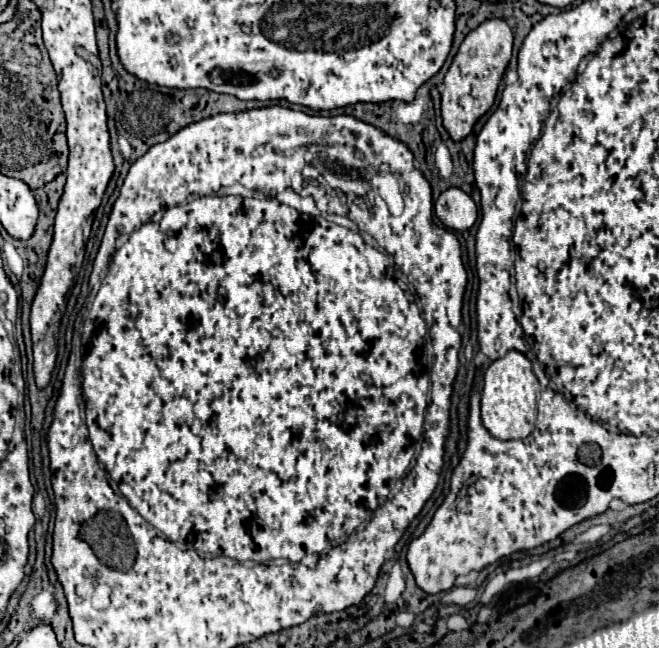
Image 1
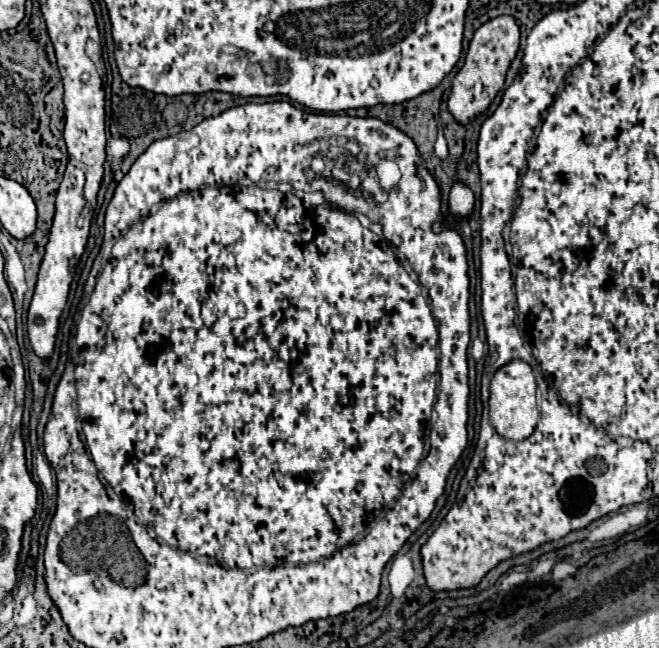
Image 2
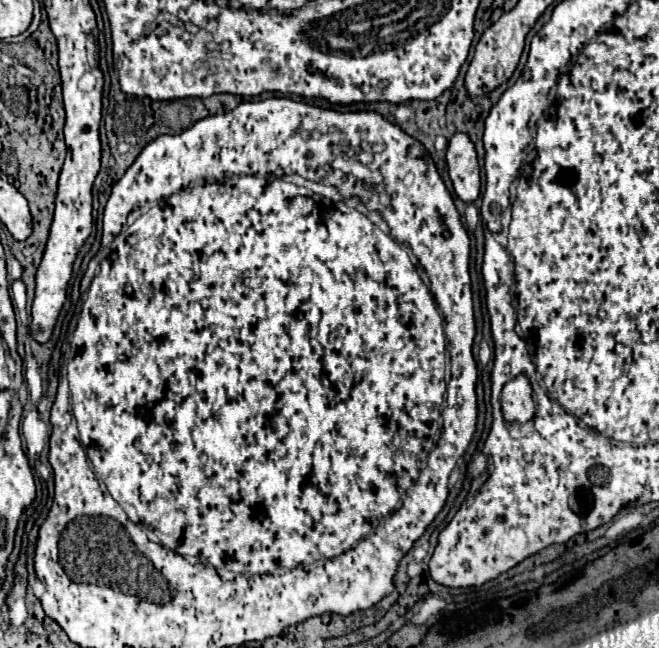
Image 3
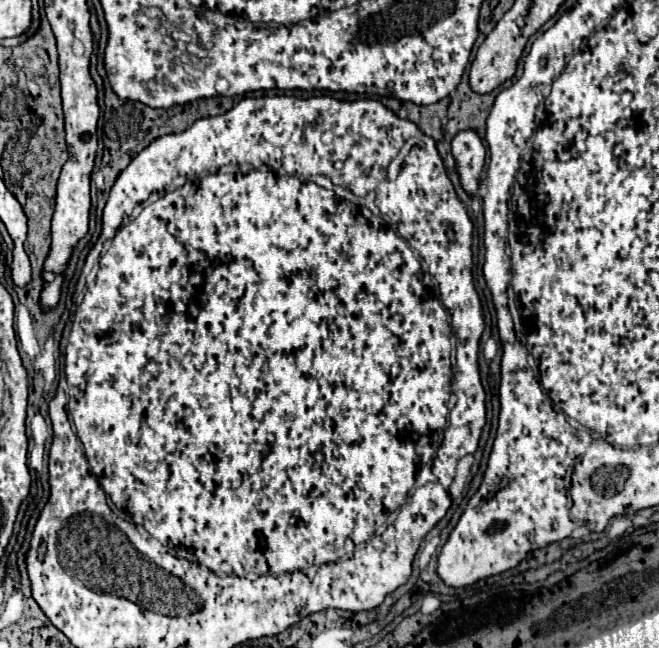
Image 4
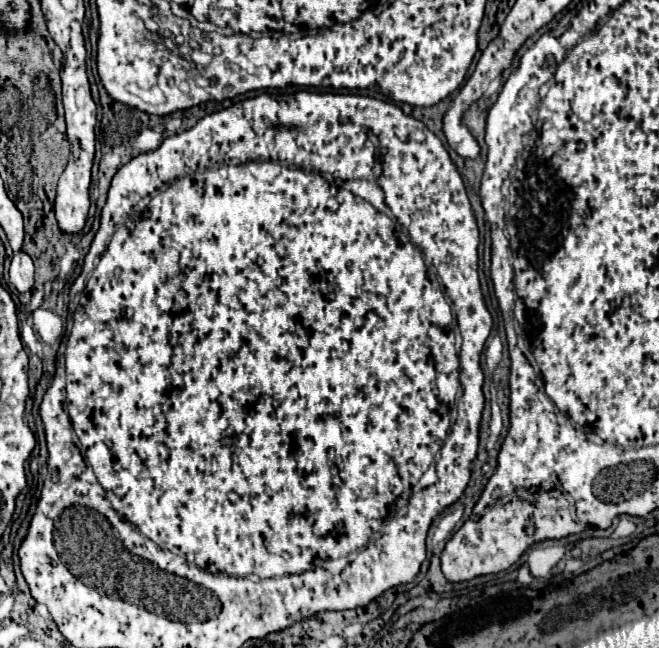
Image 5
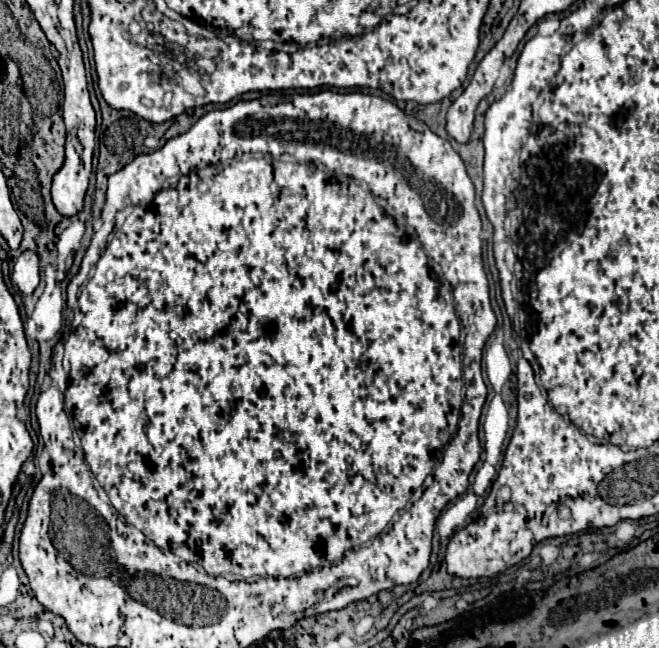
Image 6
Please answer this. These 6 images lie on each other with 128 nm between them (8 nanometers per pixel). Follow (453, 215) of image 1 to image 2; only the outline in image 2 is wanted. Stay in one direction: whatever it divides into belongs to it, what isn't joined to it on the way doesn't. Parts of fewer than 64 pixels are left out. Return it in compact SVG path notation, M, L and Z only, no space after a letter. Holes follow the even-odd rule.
M456 182L450 190L450 210L458 216L458 218L468 218L472 206L474 206L474 192L464 184L464 182Z

